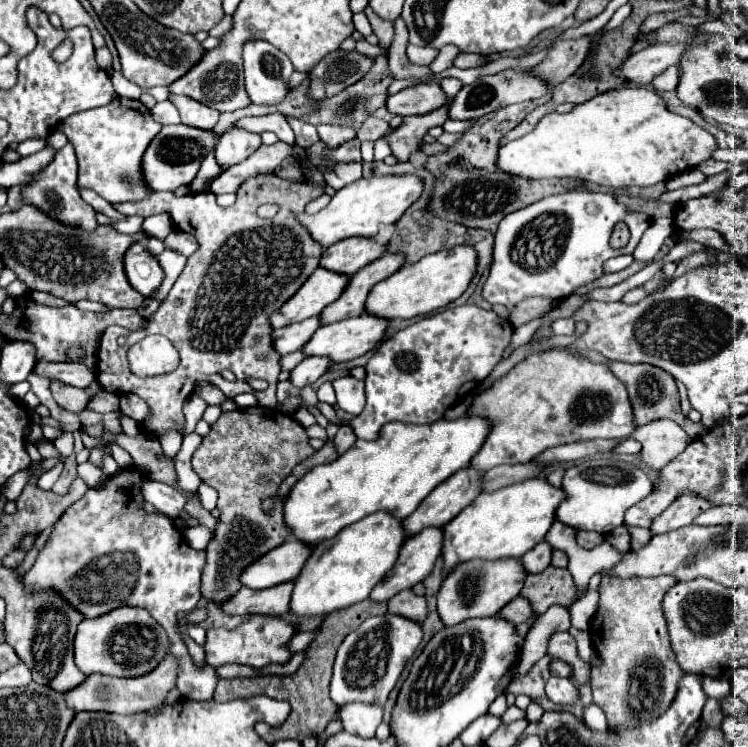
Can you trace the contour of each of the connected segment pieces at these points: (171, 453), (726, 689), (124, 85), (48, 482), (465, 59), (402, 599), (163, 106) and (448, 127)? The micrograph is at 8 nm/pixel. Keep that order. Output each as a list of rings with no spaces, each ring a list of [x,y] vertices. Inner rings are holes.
[[[173,430],[164,432],[158,438],[164,454],[172,458],[178,453],[183,440],[183,436]]]
[[[704,677],[704,693],[716,701],[728,697],[732,693],[732,685],[730,681],[724,681],[724,679],[708,679]]]
[[[113,71],[110,78],[117,94],[129,99],[139,100],[143,90],[135,83],[128,81],[121,71]]]
[[[58,461],[58,465],[54,465],[50,471],[46,471],[44,475],[40,475],[38,485],[40,485],[42,489],[50,489],[50,487],[56,483],[56,479],[60,477],[62,469],[64,469],[64,461]]]
[[[459,53],[454,59],[454,65],[460,69],[470,69],[470,67],[480,67],[484,65],[484,57],[475,53]]]
[[[410,589],[408,591],[400,591],[400,595],[394,595],[388,601],[388,613],[406,617],[406,619],[416,621],[416,623],[424,623],[426,615],[428,615],[426,599],[414,595]]]
[[[164,101],[164,103],[156,103],[156,107],[152,109],[152,117],[160,123],[160,125],[178,125],[180,123],[180,115],[178,109],[172,101]]]
[[[448,119],[442,126],[445,132],[448,133],[462,133],[466,129],[469,129],[472,126],[473,120],[451,120]]]

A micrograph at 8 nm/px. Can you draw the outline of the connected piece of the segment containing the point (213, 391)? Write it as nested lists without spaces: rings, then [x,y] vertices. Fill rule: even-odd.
[[[204,385],[204,387],[200,387],[198,391],[196,391],[208,405],[222,405],[224,403],[224,395],[220,395],[218,393],[218,387],[212,387],[212,385]]]

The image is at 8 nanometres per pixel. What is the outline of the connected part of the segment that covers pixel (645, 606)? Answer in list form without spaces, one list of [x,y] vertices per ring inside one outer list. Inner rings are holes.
[[[604,575],[600,581],[600,599],[590,623],[590,635],[602,663],[592,667],[592,695],[612,729],[632,729],[640,721],[652,721],[676,697],[684,671],[680,671],[670,647],[662,611],[662,599],[676,583],[668,575],[630,579]]]

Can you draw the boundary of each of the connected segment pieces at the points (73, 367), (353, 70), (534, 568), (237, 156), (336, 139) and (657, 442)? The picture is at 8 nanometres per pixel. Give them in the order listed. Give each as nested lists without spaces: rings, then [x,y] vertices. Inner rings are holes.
[[[37,361],[33,370],[40,376],[46,377],[46,379],[56,379],[64,385],[70,385],[70,387],[78,387],[78,389],[84,389],[88,387],[96,375],[92,375],[84,364],[80,363],[52,363],[51,369],[43,369],[43,361]]]
[[[356,49],[332,51],[310,69],[308,97],[316,101],[332,97],[344,91],[346,87],[358,83],[364,75],[368,75],[372,65],[374,65],[374,59],[358,53]]]
[[[542,541],[532,551],[528,551],[528,555],[524,555],[524,559],[520,561],[524,563],[524,569],[528,573],[540,573],[550,565],[550,559],[552,559],[552,547],[546,541]]]
[[[242,127],[228,129],[216,145],[216,161],[220,167],[232,167],[248,159],[260,147],[260,135]]]
[[[338,125],[318,127],[318,133],[320,133],[320,139],[326,145],[330,145],[330,147],[338,147],[340,143],[356,137],[356,129],[352,129],[352,127],[338,127]]]
[[[666,419],[652,421],[650,425],[646,423],[646,427],[636,429],[632,437],[642,443],[642,459],[654,469],[662,469],[690,443],[690,437],[684,433],[684,429]]]

